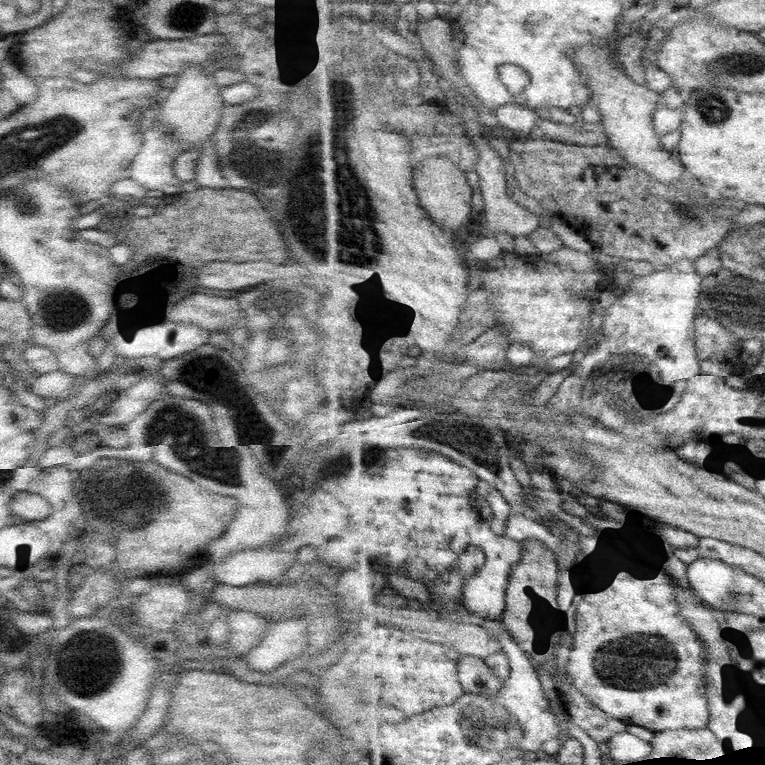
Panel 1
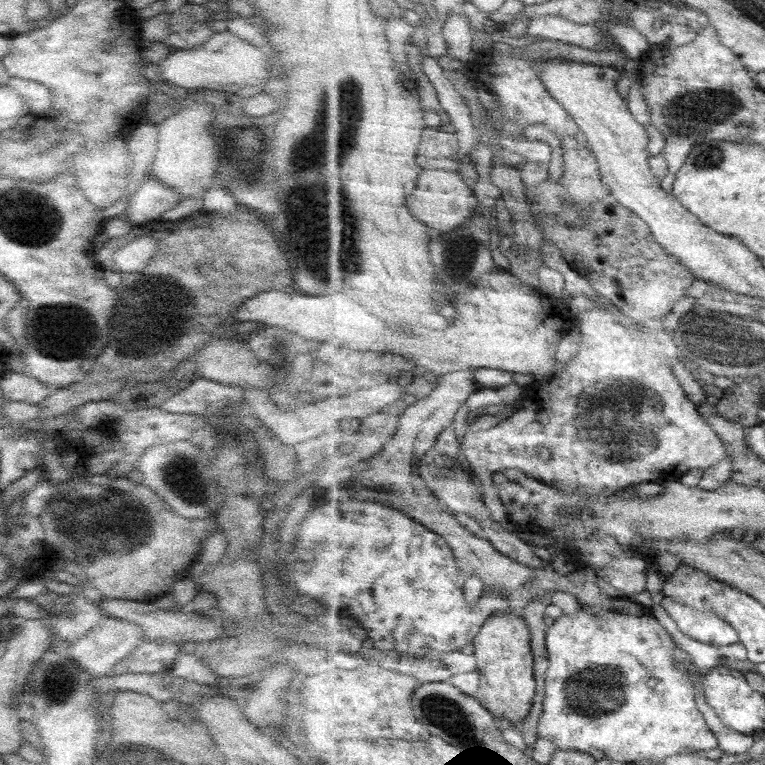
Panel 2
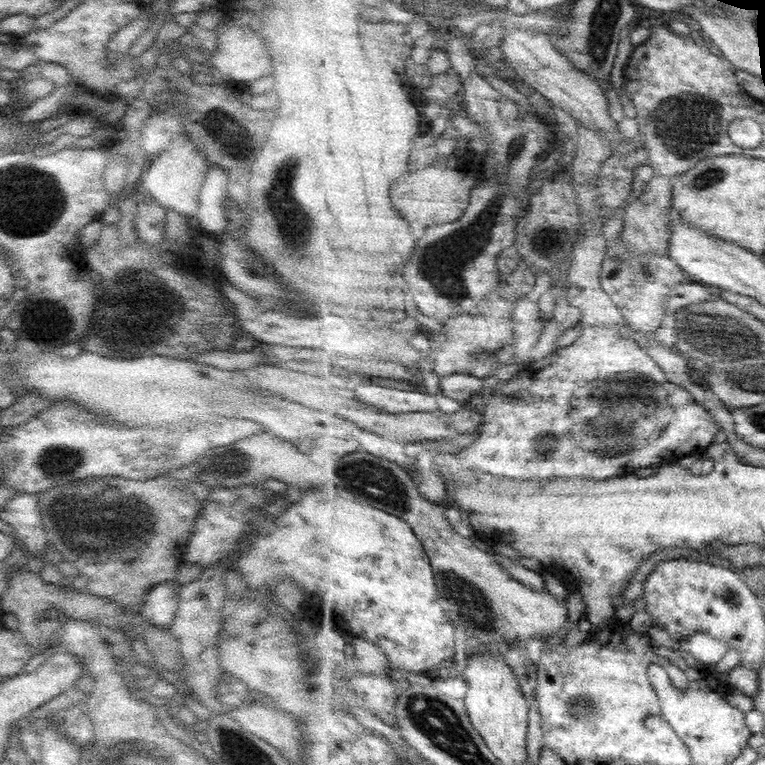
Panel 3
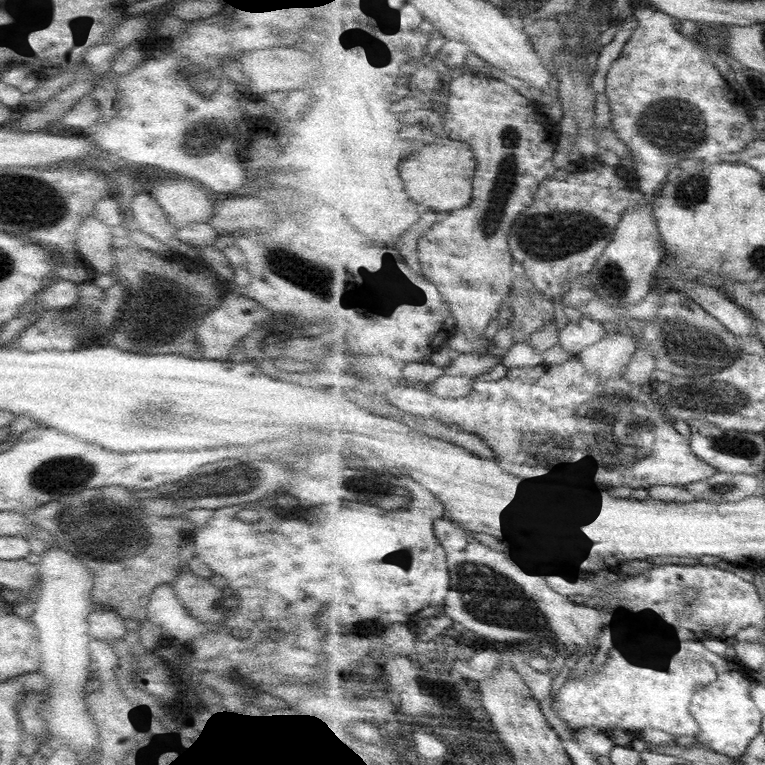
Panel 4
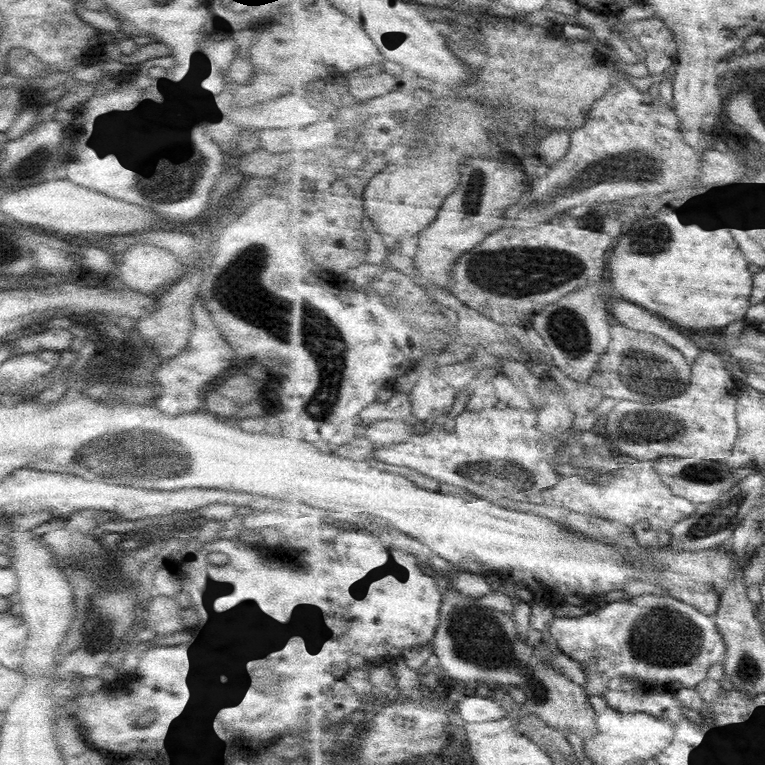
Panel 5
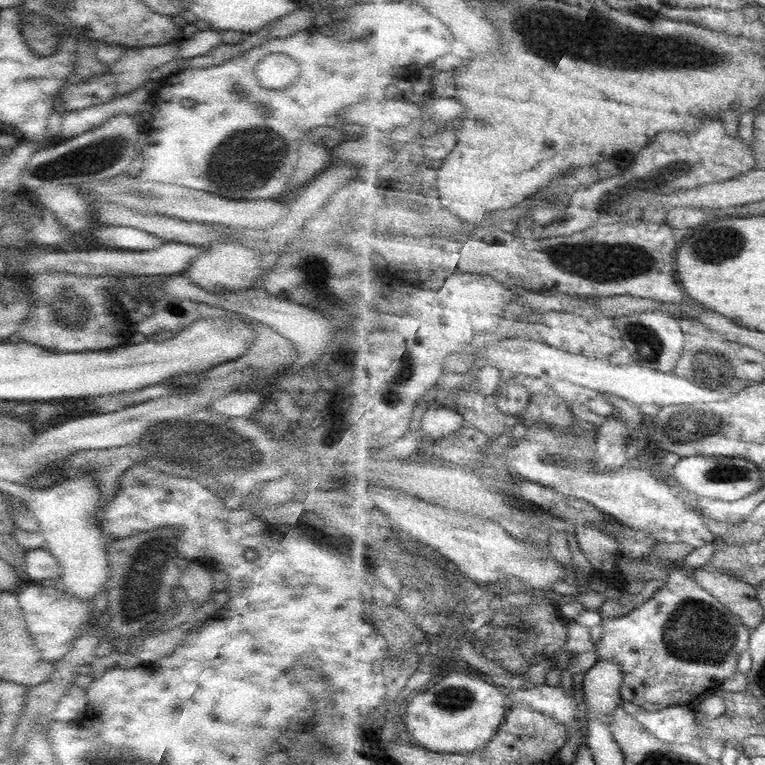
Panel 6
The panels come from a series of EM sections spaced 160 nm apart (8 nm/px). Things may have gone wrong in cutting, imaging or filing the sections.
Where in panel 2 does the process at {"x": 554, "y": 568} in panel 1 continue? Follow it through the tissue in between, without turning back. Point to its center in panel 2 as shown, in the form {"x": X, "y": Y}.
{"x": 504, "y": 651}

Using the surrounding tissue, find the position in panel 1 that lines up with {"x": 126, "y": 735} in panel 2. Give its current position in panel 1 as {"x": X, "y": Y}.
{"x": 166, "y": 713}

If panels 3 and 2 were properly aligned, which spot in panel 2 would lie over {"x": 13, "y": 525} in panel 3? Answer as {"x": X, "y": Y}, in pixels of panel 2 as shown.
{"x": 14, "y": 525}

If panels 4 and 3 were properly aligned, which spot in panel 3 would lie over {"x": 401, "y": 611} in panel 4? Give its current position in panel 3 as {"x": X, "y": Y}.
{"x": 391, "y": 616}

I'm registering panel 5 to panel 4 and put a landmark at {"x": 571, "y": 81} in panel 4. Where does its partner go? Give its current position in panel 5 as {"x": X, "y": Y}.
{"x": 543, "y": 121}

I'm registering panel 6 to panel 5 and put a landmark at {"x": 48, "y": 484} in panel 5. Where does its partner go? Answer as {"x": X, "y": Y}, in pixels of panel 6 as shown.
{"x": 108, "y": 468}

